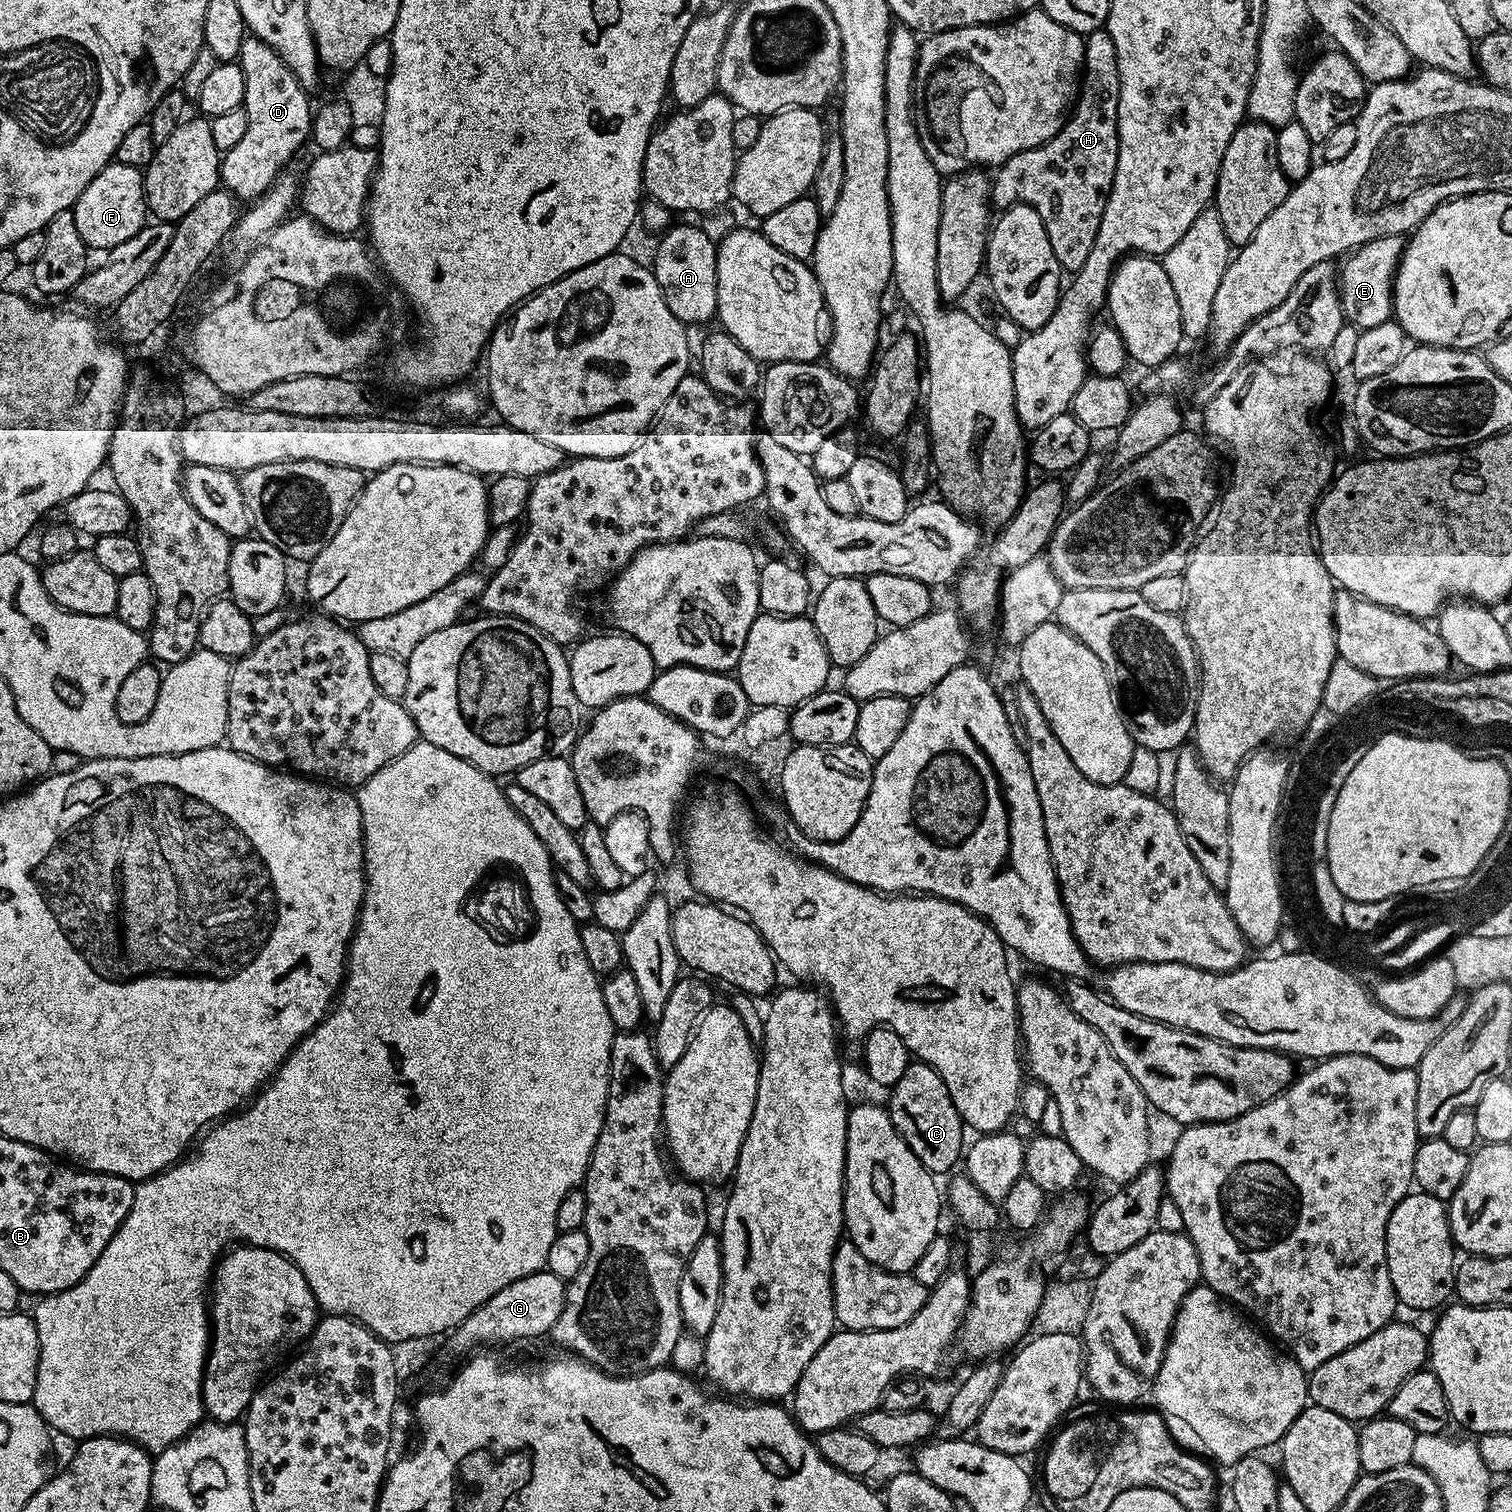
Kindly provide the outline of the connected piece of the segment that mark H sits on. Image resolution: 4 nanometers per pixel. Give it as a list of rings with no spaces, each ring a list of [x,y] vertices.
[[[1106,30],[1089,32],[1084,36],[1084,71],[1080,82],[1079,97],[1069,115],[1064,129],[1042,146],[1022,150],[995,169],[991,177],[991,203],[1003,210],[1011,204],[1029,204],[1042,218],[1050,246],[1065,273],[1082,270],[1086,257],[1098,238],[1098,226],[1106,210],[1108,195],[1114,182],[1114,170],[1118,166],[1118,54],[1114,50],[1114,38]]]

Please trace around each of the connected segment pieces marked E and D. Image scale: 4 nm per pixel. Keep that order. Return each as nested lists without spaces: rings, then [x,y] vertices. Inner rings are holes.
[[[1383,236],[1361,244],[1343,261],[1338,272],[1340,282],[1340,301],[1345,321],[1356,330],[1378,326],[1393,315],[1392,279],[1396,276],[1396,267],[1404,253],[1404,236]]]
[[[245,35],[238,63],[242,78],[246,78],[244,109],[250,123],[238,146],[221,155],[220,184],[237,201],[255,202],[272,187],[274,181],[280,179],[287,169],[284,167],[295,158],[296,151],[304,143],[309,143],[314,108],[308,105],[309,93],[300,85],[298,78],[294,78],[290,66],[286,66],[279,54],[256,36]]]

